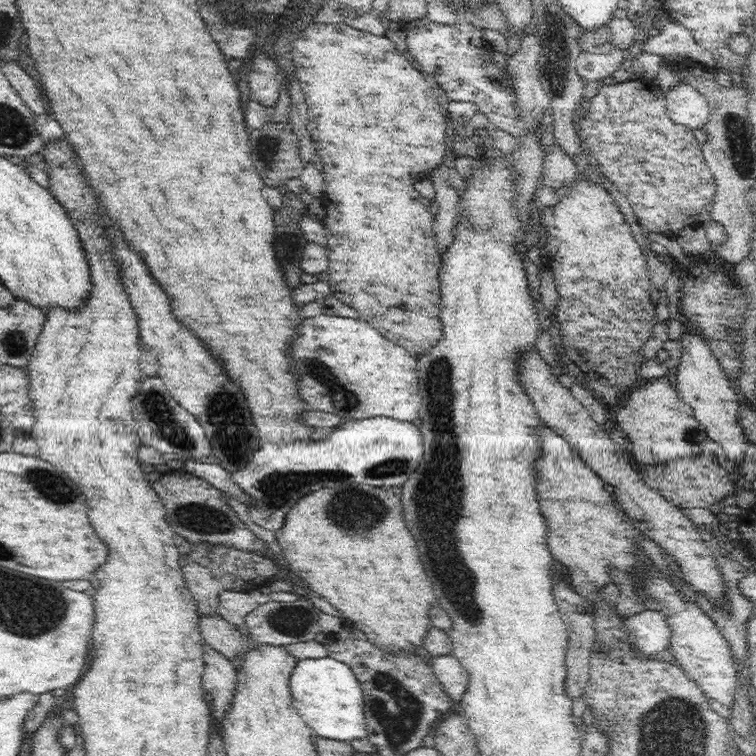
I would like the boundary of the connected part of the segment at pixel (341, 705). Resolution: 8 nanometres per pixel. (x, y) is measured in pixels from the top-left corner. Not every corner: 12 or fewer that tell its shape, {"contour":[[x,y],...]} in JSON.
{"contour":[[328,655],[296,661],[288,688],[318,736],[366,736],[364,690]]}

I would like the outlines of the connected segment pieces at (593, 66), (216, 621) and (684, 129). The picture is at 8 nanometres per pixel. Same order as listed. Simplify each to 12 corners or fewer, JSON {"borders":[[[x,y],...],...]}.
{"borders":[[[628,50],[608,56],[581,54],[575,71],[583,81],[612,75]],[[220,614],[201,618],[205,642],[230,662],[261,646]],[[639,79],[604,85],[578,127],[640,225],[705,224],[699,132]]]}

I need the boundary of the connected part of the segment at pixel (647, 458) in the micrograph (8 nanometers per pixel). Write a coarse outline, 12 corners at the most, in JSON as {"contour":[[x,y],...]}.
{"contour":[[666,377],[634,389],[614,426],[641,469],[698,459],[705,429]]}

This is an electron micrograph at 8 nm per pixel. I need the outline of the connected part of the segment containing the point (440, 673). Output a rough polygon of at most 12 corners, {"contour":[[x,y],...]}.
{"contour":[[454,656],[434,658],[446,696],[461,704],[469,672]]}

